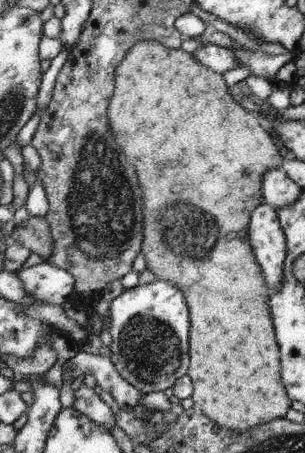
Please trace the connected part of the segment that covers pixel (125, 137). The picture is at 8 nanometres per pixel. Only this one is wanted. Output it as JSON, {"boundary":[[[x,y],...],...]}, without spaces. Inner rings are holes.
{"boundary":[[[145,40],[136,43],[124,57],[124,60],[115,70],[116,95],[112,95],[108,107],[108,122],[115,140],[124,147],[124,155],[128,155],[130,165],[134,171],[140,171],[140,183],[144,183],[144,259],[147,269],[158,279],[170,280],[171,283],[180,283],[184,291],[188,291],[188,303],[192,303],[192,371],[187,375],[193,384],[194,406],[199,408],[208,419],[214,421],[219,427],[244,433],[263,423],[274,422],[286,416],[288,411],[287,387],[282,383],[280,353],[275,337],[275,325],[271,317],[271,292],[267,287],[262,269],[257,263],[248,235],[248,223],[252,211],[263,201],[263,176],[272,167],[281,167],[283,157],[269,131],[266,131],[258,118],[248,112],[240,103],[230,95],[228,85],[219,72],[213,71],[200,63],[193,54],[180,49],[170,49],[158,40]],[[154,105],[158,107],[158,121],[154,123]]]}

